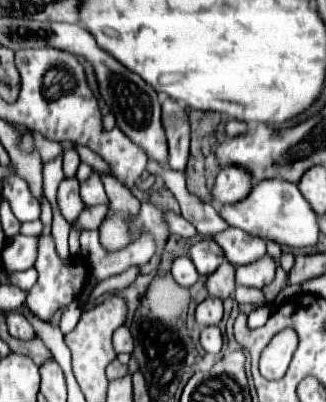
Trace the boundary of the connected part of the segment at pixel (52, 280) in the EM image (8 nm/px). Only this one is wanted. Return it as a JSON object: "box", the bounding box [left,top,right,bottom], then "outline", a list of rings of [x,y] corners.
{"box":[26,235,88,319],"outline":[[[48,235],[48,237],[40,237],[40,241],[38,241],[38,257],[36,257],[36,265],[34,267],[38,271],[38,281],[30,289],[26,305],[30,307],[30,311],[34,311],[36,317],[50,319],[50,311],[56,311],[62,305],[72,303],[80,295],[80,291],[82,291],[82,287],[86,283],[88,265],[86,265],[84,259],[70,259],[68,263],[62,263],[58,259],[58,255],[56,255],[52,235]]]}

